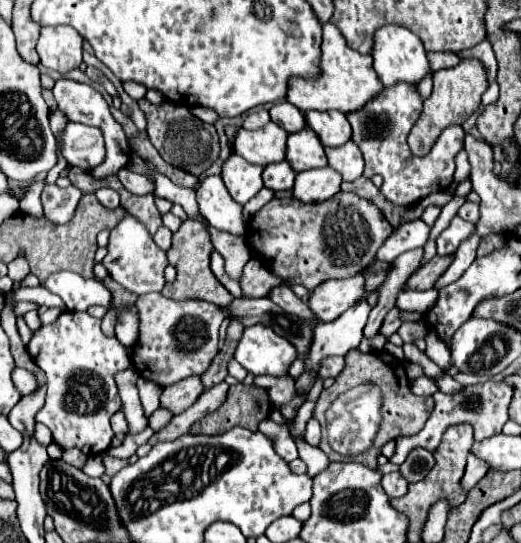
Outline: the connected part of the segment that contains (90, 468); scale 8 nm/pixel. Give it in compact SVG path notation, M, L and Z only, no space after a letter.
M93 455L93 457L89 457L89 461L85 463L85 473L89 475L89 477L103 477L105 475L105 467L103 467L103 463L101 463L101 457L99 455Z

